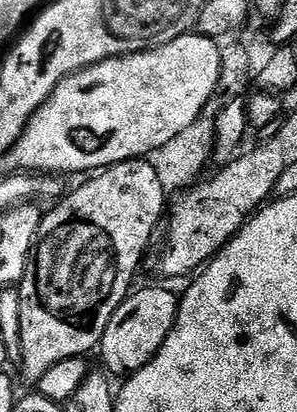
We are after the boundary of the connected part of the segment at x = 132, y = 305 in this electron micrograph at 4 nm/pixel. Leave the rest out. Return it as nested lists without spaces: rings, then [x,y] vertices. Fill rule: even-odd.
[[[139,288],[130,291],[119,310],[111,314],[107,330],[103,330],[99,355],[105,363],[104,371],[113,378],[128,378],[143,370],[143,366],[147,366],[147,362],[151,362],[151,358],[159,354],[159,346],[167,342],[167,334],[171,334],[175,326],[178,293],[173,293],[169,288]]]

